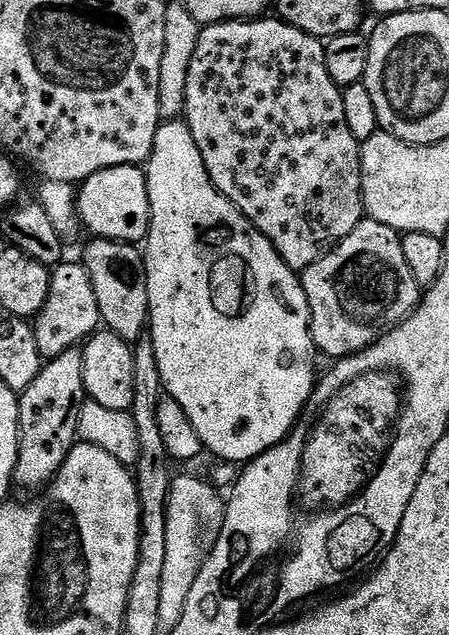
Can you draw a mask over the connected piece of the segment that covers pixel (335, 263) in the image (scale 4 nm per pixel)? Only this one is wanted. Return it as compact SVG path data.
M362 219L351 235L344 237L300 274L301 286L309 304L309 330L313 332L314 346L324 356L340 359L363 351L398 321L405 320L421 304L423 289L415 283L415 275L411 275L407 259L403 259L401 238L402 234L383 223Z

